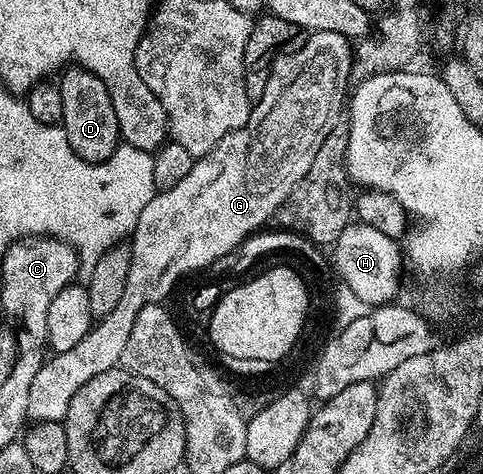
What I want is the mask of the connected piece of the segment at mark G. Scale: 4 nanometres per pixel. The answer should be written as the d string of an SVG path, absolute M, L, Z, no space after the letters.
M316 31L307 34L306 43L301 49L289 52L283 59L286 60L279 67L271 69L262 87L262 96L259 99L257 96L244 126L225 135L208 154L201 156L192 165L184 181L172 185L172 189L167 191L158 191L152 201L144 205L144 213L140 213L140 221L136 221L133 236L129 240L132 265L128 269L128 285L124 294L120 301L116 301L116 309L112 309L108 317L97 320L80 345L72 345L72 349L51 354L43 363L28 393L26 417L30 423L62 423L76 389L80 389L80 385L88 385L88 381L92 381L92 377L97 377L99 373L121 364L124 345L128 345L128 333L132 321L136 321L136 313L140 313L148 303L161 304L162 298L177 285L181 275L198 271L201 267L210 269L218 258L241 246L247 236L265 228L265 223L277 216L278 207L288 193L292 193L304 173L312 169L312 161L316 161L320 144L334 127L339 126L341 119L338 118L341 115L343 118L348 103L348 92L352 87L350 66L356 63L352 43L340 33Z

